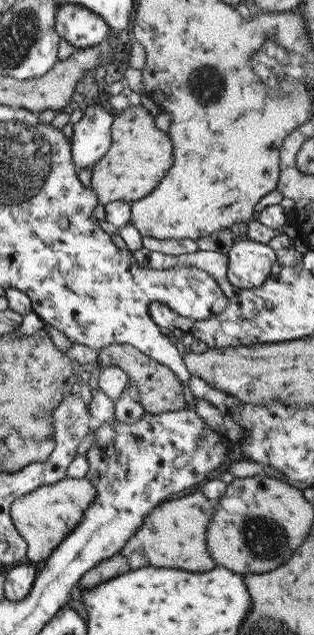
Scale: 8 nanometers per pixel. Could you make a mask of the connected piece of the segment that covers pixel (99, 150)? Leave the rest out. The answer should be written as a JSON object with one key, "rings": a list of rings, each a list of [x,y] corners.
{"rings":[[[98,102],[82,105],[83,116],[73,125],[70,142],[71,162],[76,171],[90,169],[109,148],[114,114]]]}

